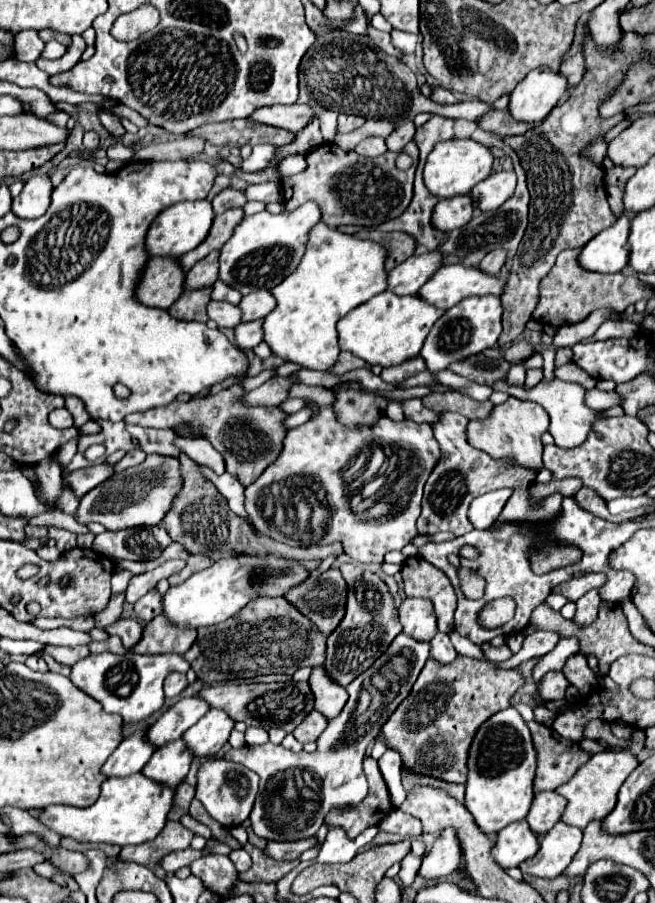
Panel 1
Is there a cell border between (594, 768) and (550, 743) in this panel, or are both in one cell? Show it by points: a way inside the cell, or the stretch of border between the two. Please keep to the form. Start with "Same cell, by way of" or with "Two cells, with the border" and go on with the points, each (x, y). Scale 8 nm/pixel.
Two cells, with the border (555, 790), (557, 787), (567, 783), (567, 781), (570, 781), (573, 775), (582, 767), (582, 764), (587, 763), (594, 754)

